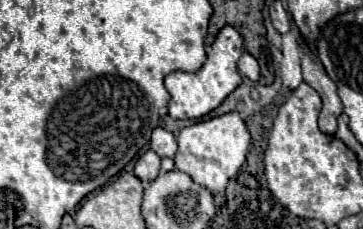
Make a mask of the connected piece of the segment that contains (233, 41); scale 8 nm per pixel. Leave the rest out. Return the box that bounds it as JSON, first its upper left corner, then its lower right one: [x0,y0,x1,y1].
[164,26,244,120]

